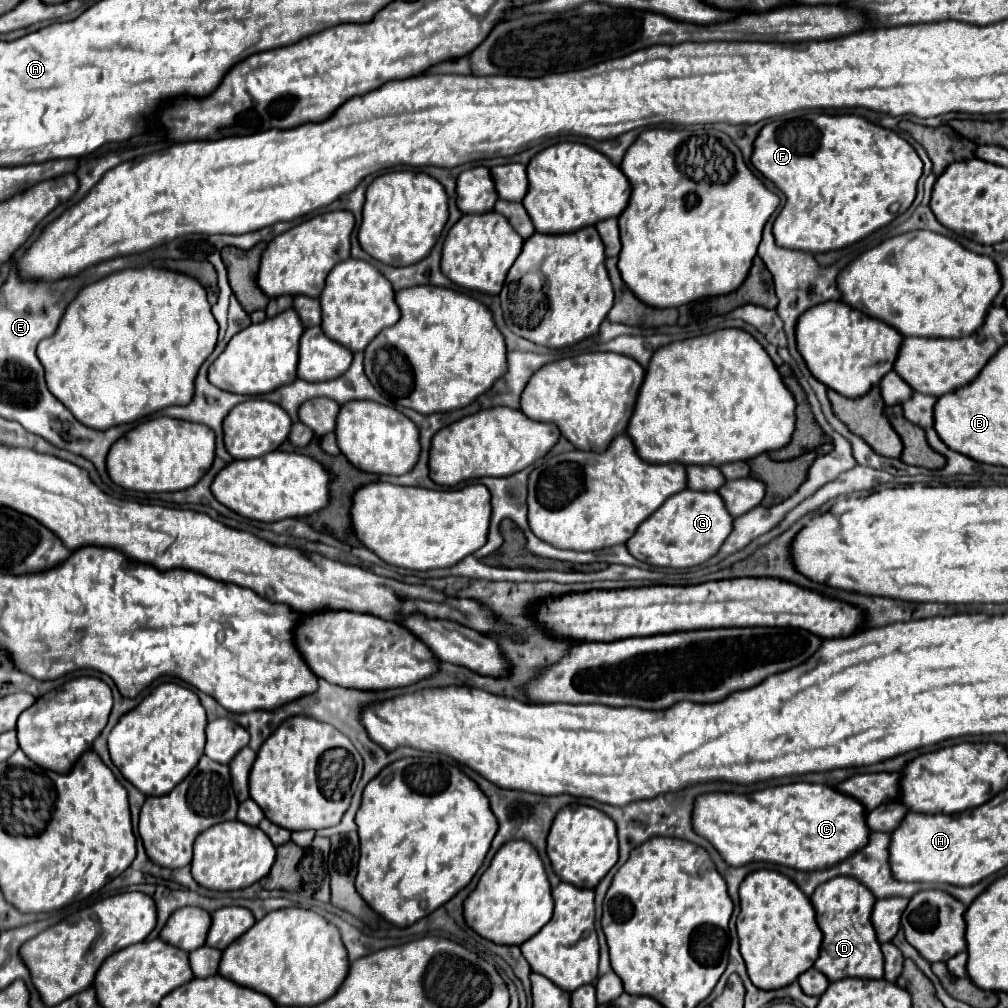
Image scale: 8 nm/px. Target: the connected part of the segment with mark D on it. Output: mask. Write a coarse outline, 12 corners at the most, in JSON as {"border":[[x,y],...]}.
{"border":[[834,877],[810,901],[824,933],[814,967],[882,979],[872,891]]}

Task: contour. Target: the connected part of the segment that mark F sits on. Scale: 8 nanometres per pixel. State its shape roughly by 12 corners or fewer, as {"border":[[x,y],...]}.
{"border":[[796,111],[752,165],[784,249],[842,249],[912,205],[920,157],[858,115]]}

